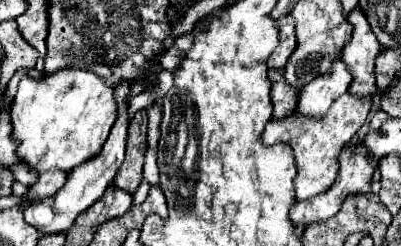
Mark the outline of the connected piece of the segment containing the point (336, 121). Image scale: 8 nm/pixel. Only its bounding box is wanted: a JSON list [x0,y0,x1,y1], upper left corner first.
[261,94,371,202]

